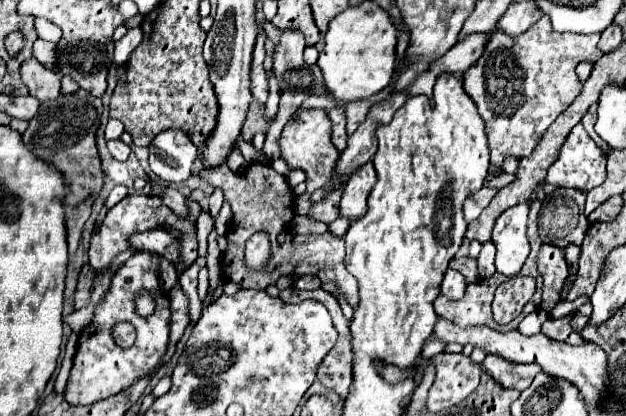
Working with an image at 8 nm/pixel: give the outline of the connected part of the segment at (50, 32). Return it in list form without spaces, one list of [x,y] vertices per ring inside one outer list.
[[[35,18],[36,32],[39,38],[57,43],[62,36],[61,29],[44,18]]]

